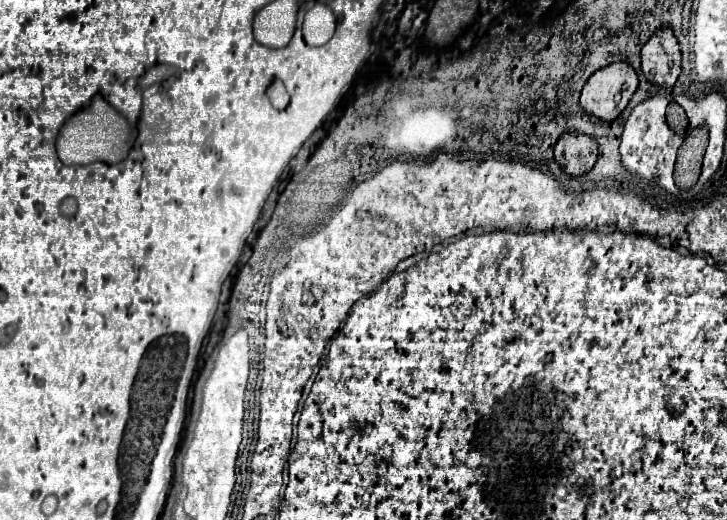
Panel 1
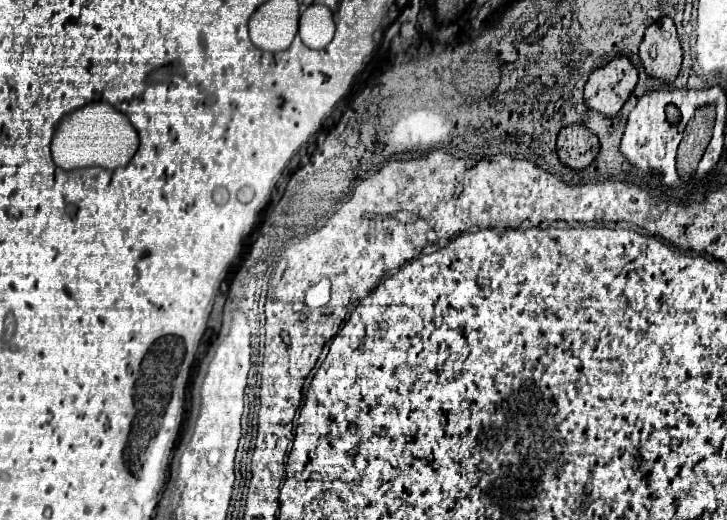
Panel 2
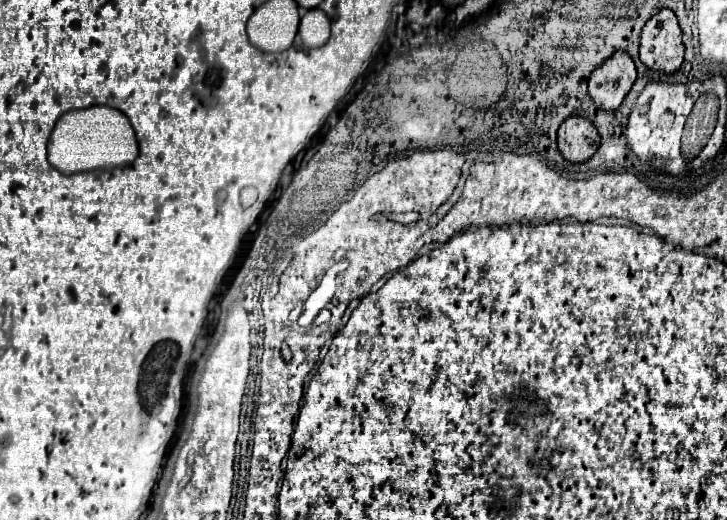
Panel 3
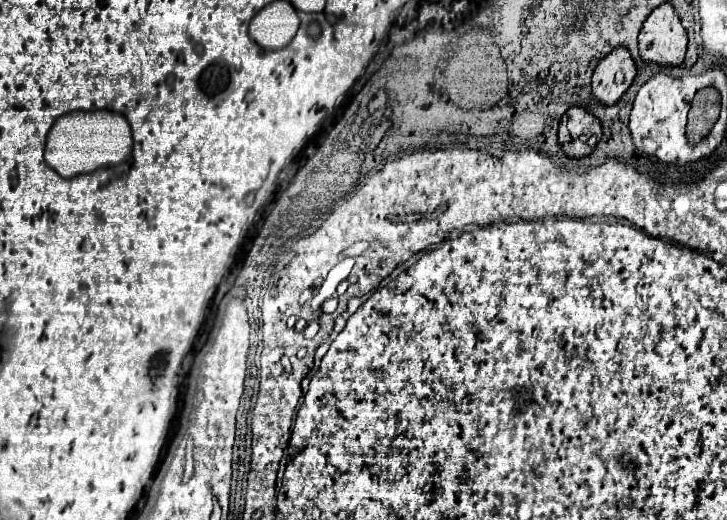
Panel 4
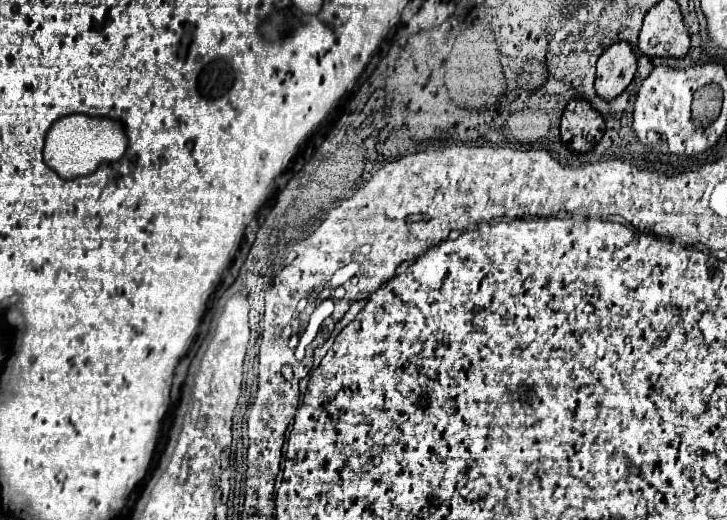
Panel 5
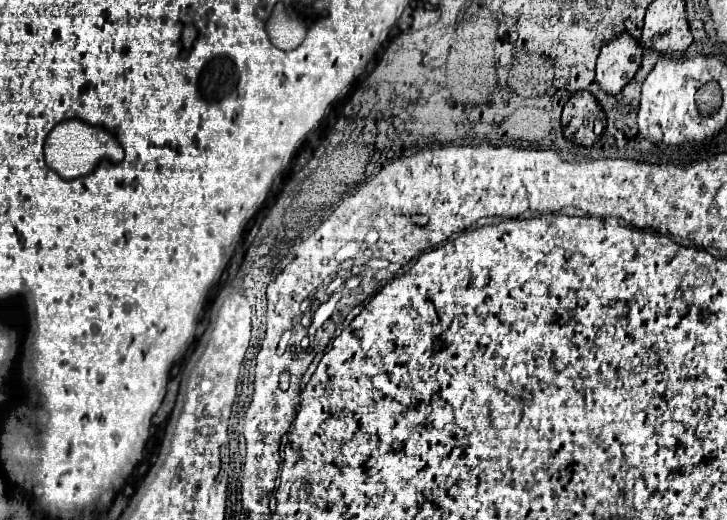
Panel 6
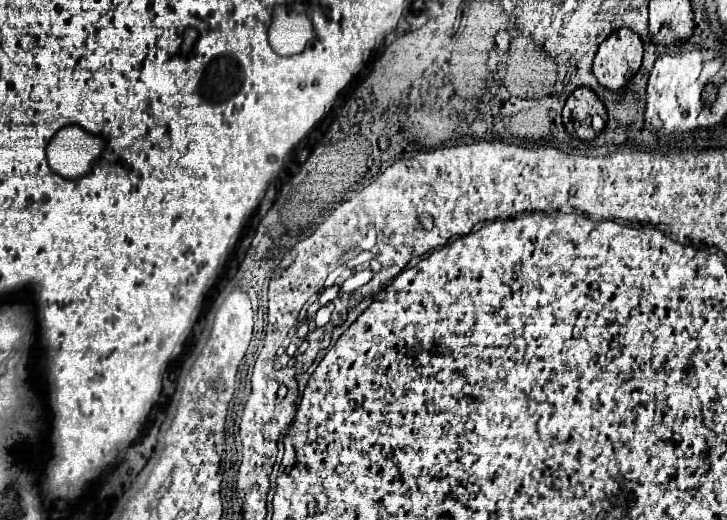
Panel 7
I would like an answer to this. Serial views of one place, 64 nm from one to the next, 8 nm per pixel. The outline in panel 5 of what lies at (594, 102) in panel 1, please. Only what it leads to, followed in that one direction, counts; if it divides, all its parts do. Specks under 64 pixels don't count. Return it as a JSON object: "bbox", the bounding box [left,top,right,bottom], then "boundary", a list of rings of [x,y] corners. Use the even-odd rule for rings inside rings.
{"bbox":[596,42,636,102],"boundary":[[[620,42],[610,46],[600,58],[598,58],[598,70],[596,70],[596,94],[610,102],[616,96],[620,96],[628,84],[632,82],[636,72],[636,56],[628,42]]]}

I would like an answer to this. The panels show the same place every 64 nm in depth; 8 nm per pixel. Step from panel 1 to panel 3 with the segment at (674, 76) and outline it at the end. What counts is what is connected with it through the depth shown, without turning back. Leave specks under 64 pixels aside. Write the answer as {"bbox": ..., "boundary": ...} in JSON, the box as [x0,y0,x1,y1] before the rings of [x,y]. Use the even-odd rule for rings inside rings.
{"bbox":[640,8,684,74],"boundary":[[[664,8],[642,28],[640,60],[656,72],[674,74],[684,60],[684,44],[678,20],[672,10]]]}

